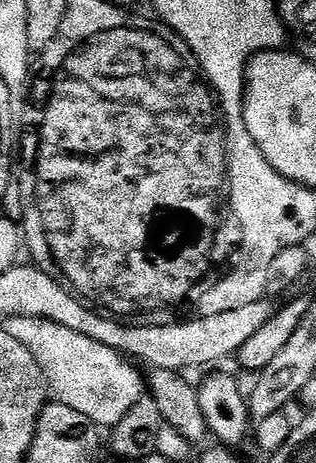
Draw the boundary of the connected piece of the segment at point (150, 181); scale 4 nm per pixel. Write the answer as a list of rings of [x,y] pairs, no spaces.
[[[118,21],[114,28],[107,33],[99,33],[95,37],[87,37],[83,45],[77,46],[75,53],[67,57],[67,61],[56,72],[53,83],[53,96],[49,99],[49,104],[45,107],[45,116],[41,119],[41,156],[35,160],[35,166],[39,175],[39,194],[42,195],[42,210],[47,216],[44,226],[51,229],[53,227],[53,244],[51,250],[57,255],[57,259],[64,264],[65,271],[72,276],[73,282],[82,287],[83,292],[89,292],[95,299],[101,299],[102,303],[108,303],[117,309],[117,317],[129,317],[127,315],[141,315],[144,311],[161,311],[164,307],[173,307],[176,303],[181,303],[197,287],[197,282],[209,271],[209,258],[213,255],[213,242],[217,239],[217,206],[231,209],[234,206],[233,196],[233,163],[232,144],[229,140],[229,117],[225,109],[225,100],[219,101],[215,98],[212,90],[207,86],[203,78],[201,68],[197,65],[197,58],[193,56],[193,50],[175,32],[169,30],[166,23],[158,22],[157,27],[148,27],[145,23],[129,23],[130,21]]]

